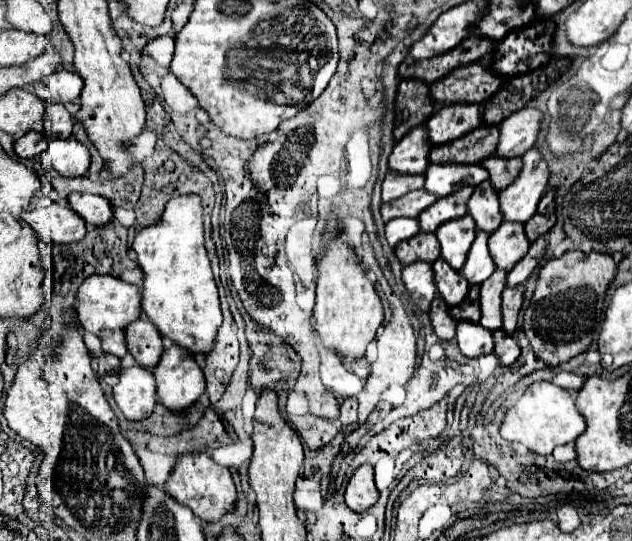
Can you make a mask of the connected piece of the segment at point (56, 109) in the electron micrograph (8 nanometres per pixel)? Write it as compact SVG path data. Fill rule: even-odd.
M48 103L46 115L50 115L50 133L62 139L68 139L72 135L74 129L74 121L72 115L66 111L64 105L60 103Z

